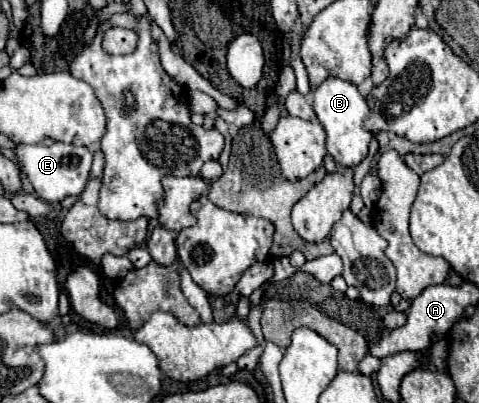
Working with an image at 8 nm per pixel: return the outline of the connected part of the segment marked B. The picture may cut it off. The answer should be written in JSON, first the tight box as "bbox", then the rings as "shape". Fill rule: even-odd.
{"bbox":[313,77,373,167],"shape":[[[327,77],[325,81],[321,81],[321,85],[317,85],[313,95],[313,111],[327,133],[327,153],[335,157],[339,167],[353,167],[361,163],[367,155],[373,135],[363,127],[363,121],[371,111],[357,85],[353,85],[351,81],[341,81],[337,77]]]}

